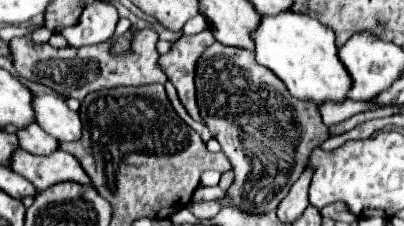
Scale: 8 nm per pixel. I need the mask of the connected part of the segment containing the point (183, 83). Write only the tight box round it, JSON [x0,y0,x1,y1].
[159,30,215,120]

